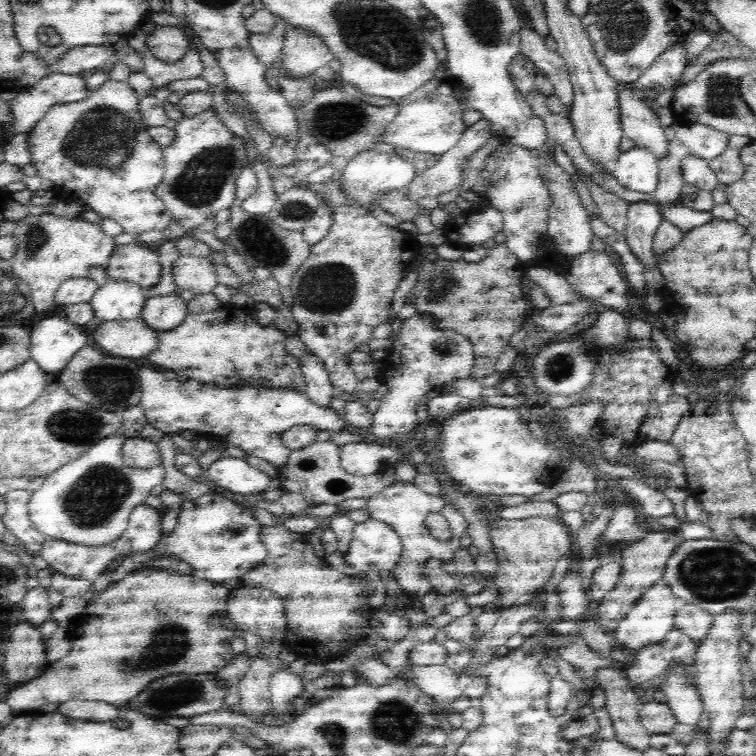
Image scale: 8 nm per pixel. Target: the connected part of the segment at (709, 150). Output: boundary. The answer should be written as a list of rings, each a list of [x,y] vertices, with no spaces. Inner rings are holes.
[[[673,124],[677,136],[690,153],[707,161],[722,156],[730,148],[730,135],[704,124]]]

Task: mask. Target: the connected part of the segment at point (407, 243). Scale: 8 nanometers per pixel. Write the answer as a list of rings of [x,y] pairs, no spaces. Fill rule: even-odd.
[[[340,176],[335,177],[334,180],[326,183],[326,192],[325,193],[316,193],[318,198],[324,197],[324,194],[331,196],[330,203],[332,203],[332,207],[334,207],[334,218],[333,223],[328,228],[328,232],[314,244],[311,244],[309,248],[308,258],[302,264],[300,270],[295,275],[295,278],[292,282],[291,294],[294,302],[292,302],[291,310],[292,317],[294,321],[298,323],[299,326],[299,337],[300,341],[302,341],[308,349],[312,352],[312,354],[316,355],[324,365],[326,369],[328,380],[331,382],[332,388],[336,388],[336,390],[340,390],[341,397],[343,399],[355,398],[357,394],[357,388],[359,386],[359,380],[354,377],[354,373],[352,369],[348,366],[347,356],[350,352],[354,352],[354,350],[358,350],[360,344],[368,343],[370,341],[372,332],[376,326],[380,326],[380,324],[386,324],[386,322],[390,322],[392,319],[392,306],[394,300],[394,292],[398,290],[398,286],[400,286],[400,282],[402,282],[403,278],[406,276],[409,270],[413,268],[413,265],[417,263],[419,259],[418,251],[420,250],[420,244],[416,239],[416,234],[410,231],[404,231],[399,229],[399,227],[390,226],[388,224],[384,224],[376,217],[371,215],[364,206],[360,206],[360,204],[356,204],[352,198],[346,195],[346,191],[344,191],[344,185],[342,185],[342,179]]]

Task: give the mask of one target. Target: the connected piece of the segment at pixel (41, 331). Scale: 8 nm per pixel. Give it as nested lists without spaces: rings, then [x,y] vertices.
[[[52,314],[37,316],[30,324],[30,351],[29,356],[40,364],[46,372],[58,372],[63,369],[72,355],[88,346],[91,332],[80,324],[70,320],[68,315]]]

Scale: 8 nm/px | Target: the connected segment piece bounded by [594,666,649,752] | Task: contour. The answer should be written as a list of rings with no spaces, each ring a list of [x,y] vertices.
[[[613,666],[594,671],[594,682],[604,692],[604,704],[615,730],[615,738],[642,752],[649,745],[649,733],[642,726],[639,707],[642,699]]]

